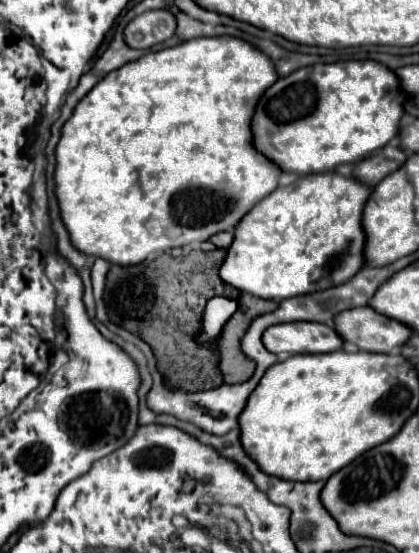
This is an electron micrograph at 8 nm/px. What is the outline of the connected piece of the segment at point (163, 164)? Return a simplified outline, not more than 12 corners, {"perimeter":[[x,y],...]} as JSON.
{"perimeter":[[234,36],[110,72],[64,124],[72,244],[112,264],[234,230],[282,170]]}

